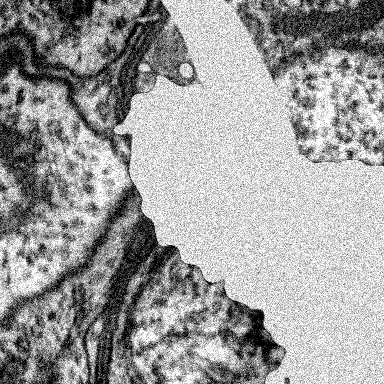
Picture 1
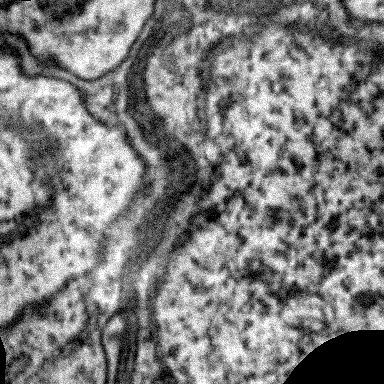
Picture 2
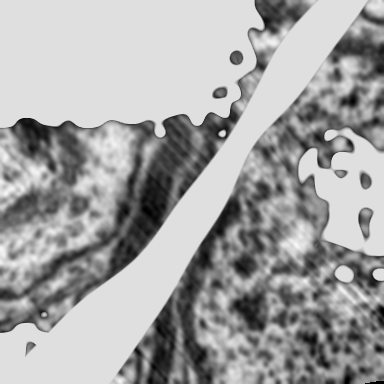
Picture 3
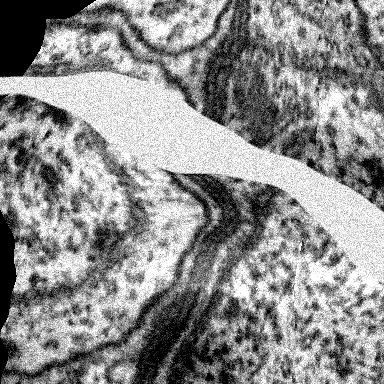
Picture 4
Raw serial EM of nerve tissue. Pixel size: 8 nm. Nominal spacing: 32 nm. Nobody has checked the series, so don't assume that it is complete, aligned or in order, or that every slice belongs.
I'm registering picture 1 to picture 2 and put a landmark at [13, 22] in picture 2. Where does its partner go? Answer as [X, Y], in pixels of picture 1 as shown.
[23, 16]

